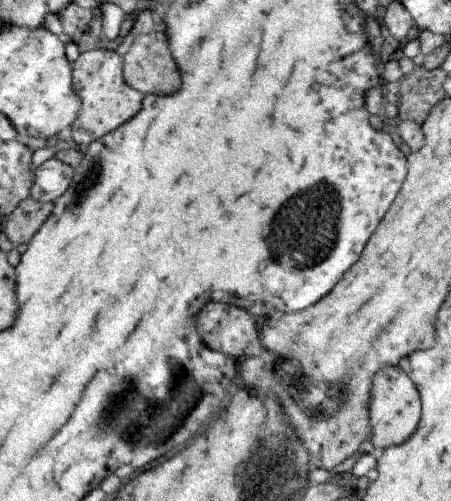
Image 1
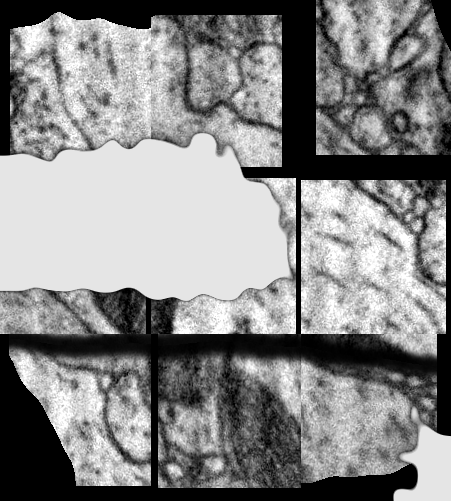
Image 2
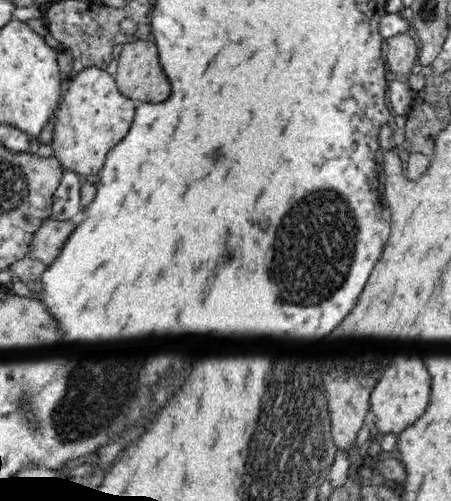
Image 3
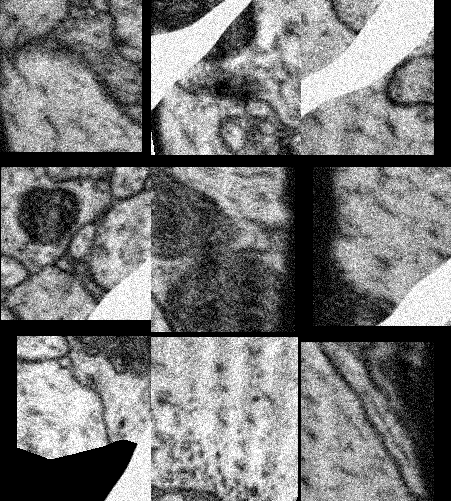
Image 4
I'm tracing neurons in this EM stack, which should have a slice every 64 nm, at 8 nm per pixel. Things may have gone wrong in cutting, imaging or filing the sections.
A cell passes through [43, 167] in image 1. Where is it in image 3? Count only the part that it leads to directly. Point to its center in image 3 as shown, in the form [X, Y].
[66, 204]

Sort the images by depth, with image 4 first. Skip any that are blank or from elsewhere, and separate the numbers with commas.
4, 3, 2, 1

